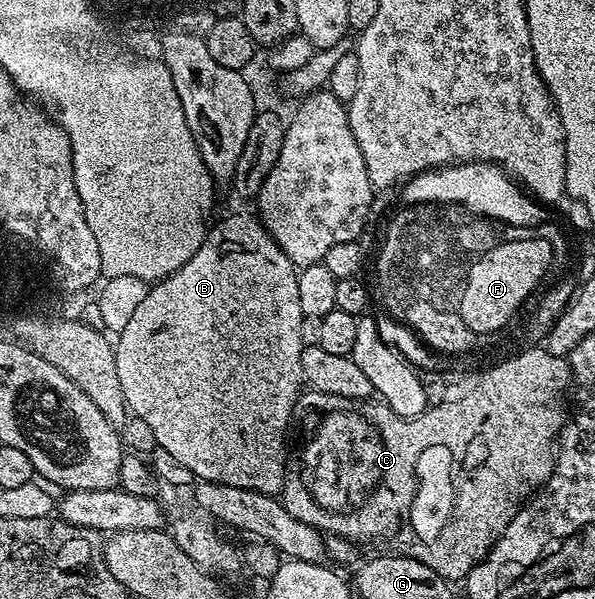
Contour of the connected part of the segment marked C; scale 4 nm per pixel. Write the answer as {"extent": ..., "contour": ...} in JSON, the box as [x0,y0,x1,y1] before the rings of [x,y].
{"extent":[280,348,572,580],"contour":[[[544,348],[538,350],[522,350],[515,358],[506,358],[498,362],[474,387],[467,389],[455,402],[445,402],[439,406],[430,406],[420,416],[405,418],[392,412],[384,404],[373,404],[370,408],[359,410],[339,410],[334,408],[328,420],[320,424],[320,432],[312,434],[305,450],[298,454],[298,459],[289,463],[286,472],[286,482],[282,486],[280,501],[282,506],[296,520],[303,524],[310,524],[312,528],[321,530],[323,535],[336,538],[349,538],[355,544],[362,542],[382,542],[386,539],[391,551],[397,552],[401,557],[420,560],[420,564],[428,564],[432,572],[447,580],[465,580],[476,568],[478,562],[486,559],[486,553],[494,547],[504,536],[508,524],[518,515],[523,505],[545,486],[546,481],[554,471],[554,459],[558,436],[568,421],[568,402],[566,406],[566,389],[572,386],[569,361],[560,356],[552,356]]]}

